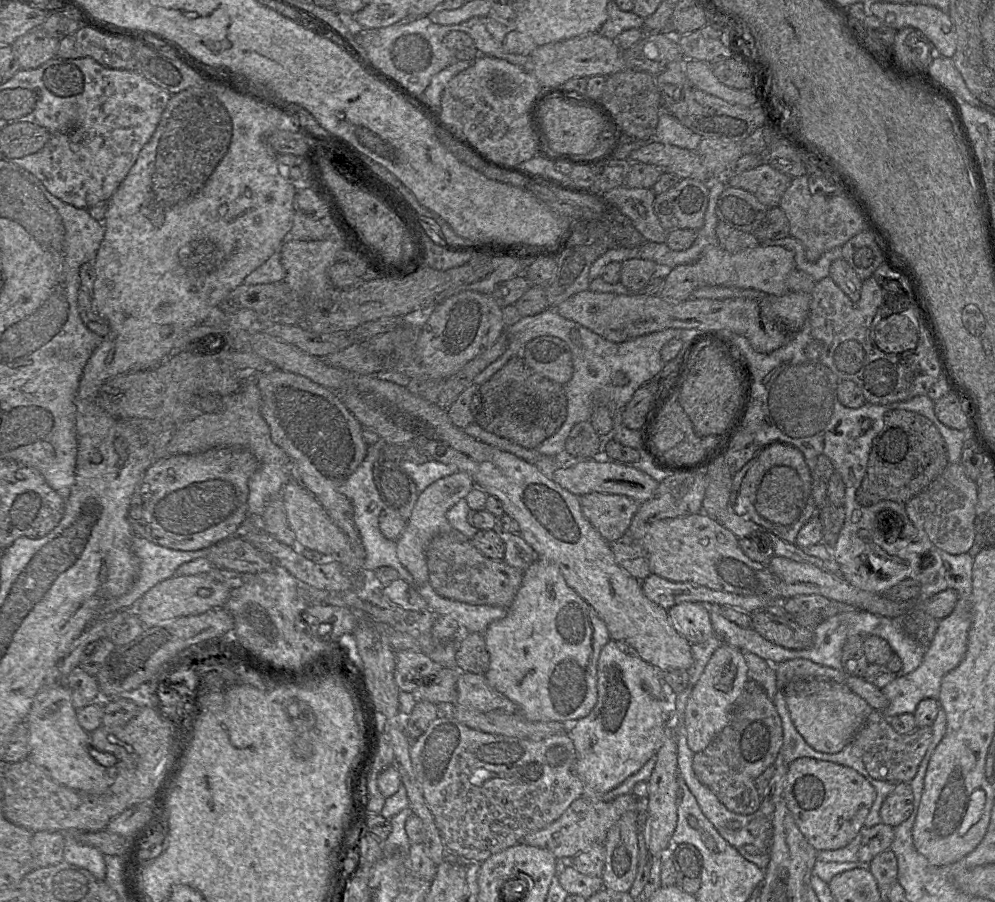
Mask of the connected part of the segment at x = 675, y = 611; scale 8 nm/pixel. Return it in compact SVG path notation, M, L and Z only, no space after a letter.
M682 602L667 611L672 626L690 644L703 643L715 635L706 604Z

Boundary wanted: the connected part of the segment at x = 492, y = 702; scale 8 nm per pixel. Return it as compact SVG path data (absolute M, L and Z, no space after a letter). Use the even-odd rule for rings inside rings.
M460 672L456 691L456 704L465 708L480 712L492 710L502 710L507 713L517 712L517 706L490 686L484 674Z

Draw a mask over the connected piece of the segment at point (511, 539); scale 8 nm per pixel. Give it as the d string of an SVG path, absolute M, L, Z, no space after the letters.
M497 526L493 529L505 544L503 561L522 572L527 570L537 559L537 553L520 536L519 533L510 533Z

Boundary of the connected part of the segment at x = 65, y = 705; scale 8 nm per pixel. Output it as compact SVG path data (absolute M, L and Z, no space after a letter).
M58 686L58 687L43 687L39 690L36 694L29 714L26 718L26 724L28 725L29 729L29 759L32 760L36 765L44 769L49 773L49 775L59 784L64 785L68 788L79 790L88 794L103 794L108 787L114 782L114 779L108 775L108 768L103 765L98 764L90 755L90 750L95 749L94 747L90 746L90 733L85 731L79 724L77 719L76 708L73 706L72 698L71 698L71 690L66 686Z

